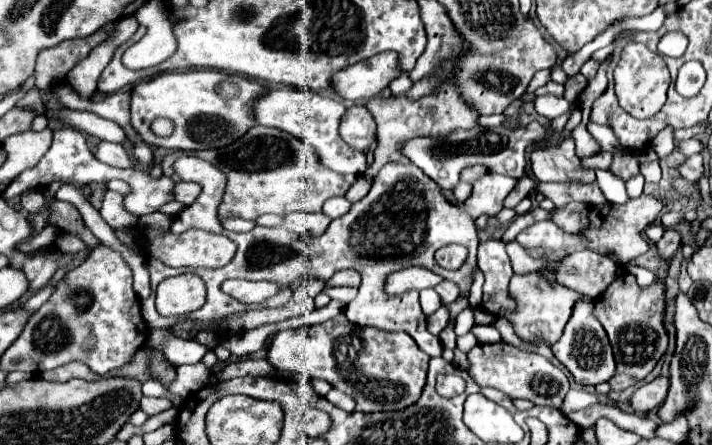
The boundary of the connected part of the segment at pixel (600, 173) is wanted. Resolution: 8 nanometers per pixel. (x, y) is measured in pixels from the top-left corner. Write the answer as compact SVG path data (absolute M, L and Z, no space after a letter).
M595 170L597 184L608 202L613 204L625 204L629 196L626 191L625 183L619 178L604 170Z

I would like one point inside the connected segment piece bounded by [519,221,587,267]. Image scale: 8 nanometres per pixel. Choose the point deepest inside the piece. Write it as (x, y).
(545, 235)

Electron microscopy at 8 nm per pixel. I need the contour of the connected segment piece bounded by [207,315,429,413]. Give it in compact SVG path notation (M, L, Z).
M345 315L325 321L321 325L303 325L299 329L287 329L275 333L267 359L241 359L229 363L223 371L215 373L209 387L219 381L243 377L243 375L271 375L275 369L309 373L313 379L325 379L335 389L355 397L357 411L397 411L413 405L425 385L429 357L423 353L407 333L387 333L381 329L351 325Z

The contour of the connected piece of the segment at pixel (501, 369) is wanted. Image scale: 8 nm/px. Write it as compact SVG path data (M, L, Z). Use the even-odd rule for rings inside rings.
M505 341L499 343L479 343L469 353L469 375L479 387L495 387L513 399L527 399L535 405L547 405L559 409L569 391L567 375L555 367L549 359L535 351L513 347Z

